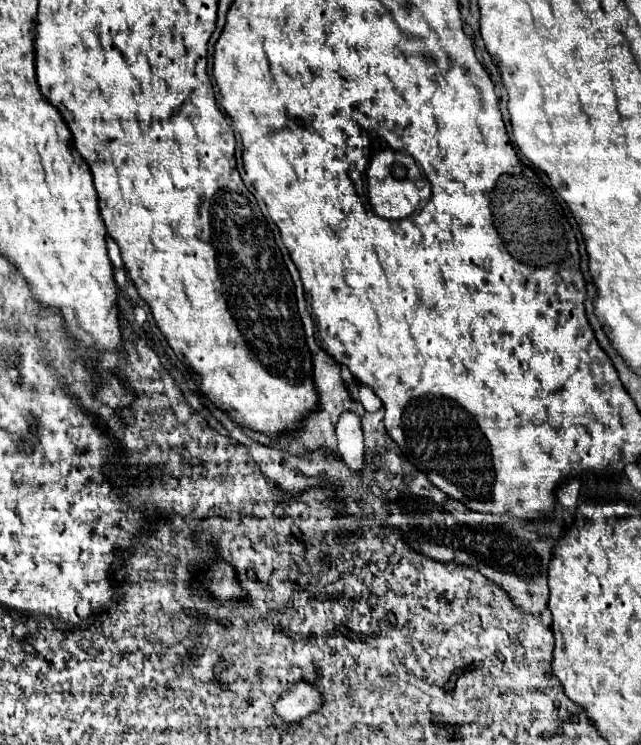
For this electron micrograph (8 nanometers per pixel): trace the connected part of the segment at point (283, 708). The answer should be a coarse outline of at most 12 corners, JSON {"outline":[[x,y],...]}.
{"outline":[[298,680],[274,704],[284,724],[320,708],[322,694]]}

